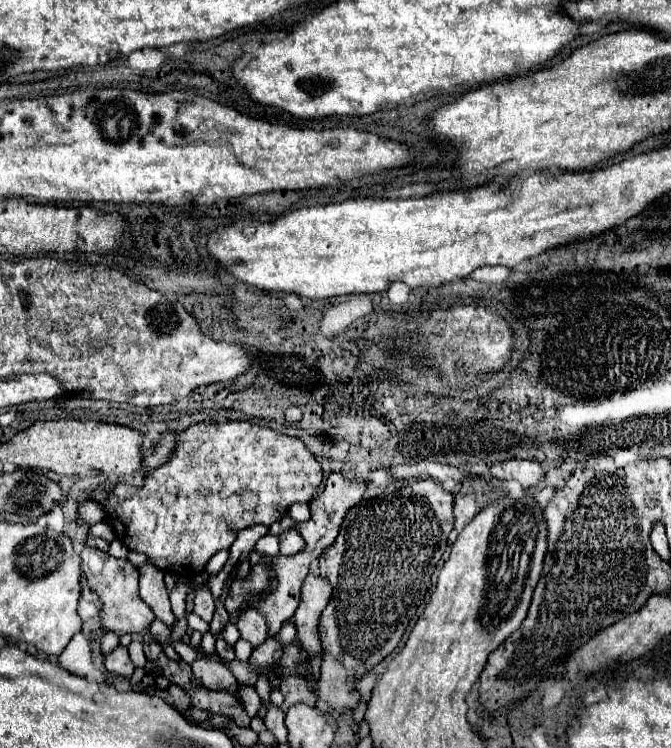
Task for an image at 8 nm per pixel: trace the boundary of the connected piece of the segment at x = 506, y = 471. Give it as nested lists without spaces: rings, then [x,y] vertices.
[[[510,459],[504,463],[498,463],[490,469],[490,473],[496,479],[508,481],[514,479],[522,483],[522,487],[534,487],[544,479],[544,469],[538,461],[520,461],[520,459]]]

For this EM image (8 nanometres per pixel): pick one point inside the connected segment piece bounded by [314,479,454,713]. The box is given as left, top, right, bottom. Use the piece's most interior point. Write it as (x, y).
(380, 567)

